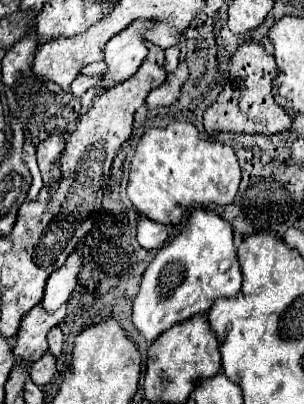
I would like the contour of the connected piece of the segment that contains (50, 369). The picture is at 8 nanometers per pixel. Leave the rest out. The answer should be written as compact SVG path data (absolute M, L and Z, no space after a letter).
M48 352L30 366L30 380L38 386L48 384L54 378L54 374L56 374L56 358Z

